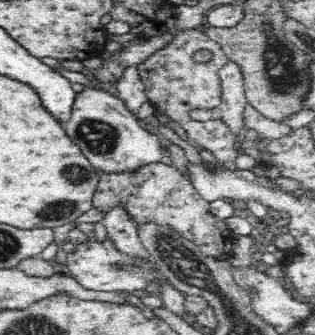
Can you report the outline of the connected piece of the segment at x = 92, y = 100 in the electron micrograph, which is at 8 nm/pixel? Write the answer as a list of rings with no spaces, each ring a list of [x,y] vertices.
[[[99,86],[84,88],[74,95],[70,123],[64,131],[95,169],[102,171],[134,171],[147,163],[168,163],[170,156],[160,148],[157,136],[138,124],[125,102]]]

